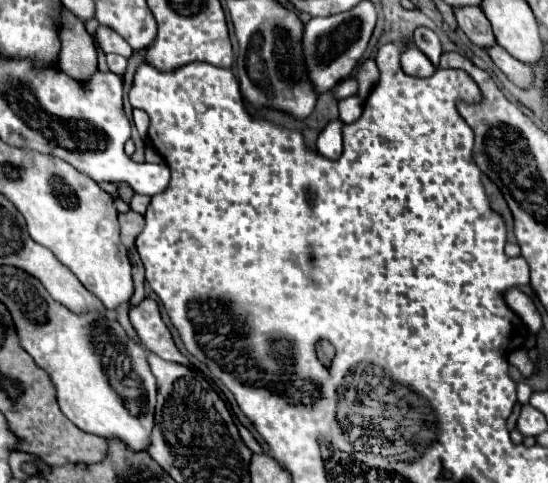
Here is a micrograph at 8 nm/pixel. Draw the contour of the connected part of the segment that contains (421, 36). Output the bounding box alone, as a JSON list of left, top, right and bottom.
[414,26,442,64]

